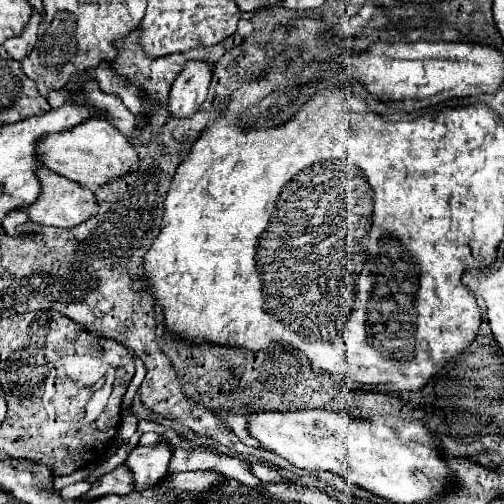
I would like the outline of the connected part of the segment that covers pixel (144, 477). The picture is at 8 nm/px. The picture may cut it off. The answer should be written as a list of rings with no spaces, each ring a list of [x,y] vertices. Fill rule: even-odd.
[[[158,443],[154,447],[138,445],[136,449],[126,459],[126,465],[134,477],[134,489],[142,491],[144,487],[154,487],[154,483],[158,483],[160,477],[166,475],[172,451],[166,443]]]

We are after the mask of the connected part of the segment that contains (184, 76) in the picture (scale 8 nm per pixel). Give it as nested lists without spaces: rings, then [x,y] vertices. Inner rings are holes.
[[[188,61],[174,81],[168,95],[168,109],[174,117],[188,119],[208,97],[208,87],[212,81],[212,67],[202,61]]]

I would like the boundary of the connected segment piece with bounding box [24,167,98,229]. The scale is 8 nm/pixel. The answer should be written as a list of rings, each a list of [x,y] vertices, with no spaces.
[[[42,167],[42,171],[38,173],[38,179],[42,183],[42,195],[38,197],[38,203],[34,203],[34,207],[26,207],[24,213],[30,215],[30,219],[34,223],[40,223],[40,225],[54,225],[54,227],[76,227],[80,223],[84,223],[86,219],[92,219],[96,217],[98,213],[98,203],[96,203],[96,197],[90,189],[50,171],[48,167]]]

